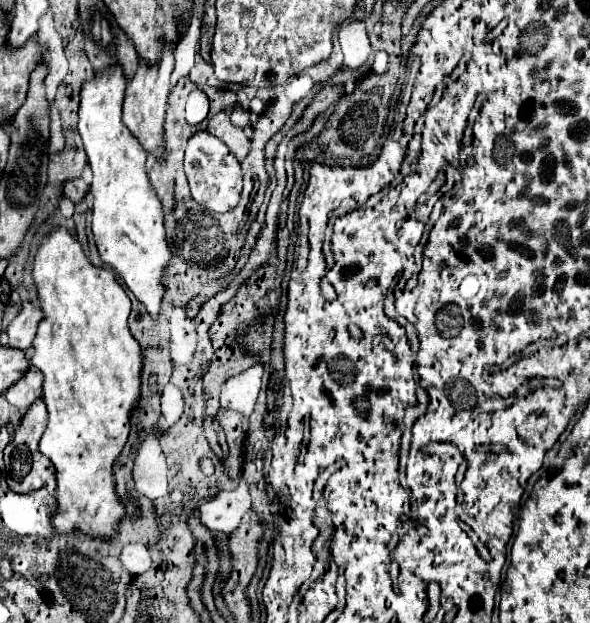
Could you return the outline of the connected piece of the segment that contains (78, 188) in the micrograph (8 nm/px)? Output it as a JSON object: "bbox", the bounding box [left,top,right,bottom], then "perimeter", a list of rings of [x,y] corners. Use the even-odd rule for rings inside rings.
{"bbox":[64,179,88,203],"perimeter":[[[70,179],[64,183],[64,195],[68,195],[74,203],[78,203],[88,193],[88,185],[82,179]]]}

